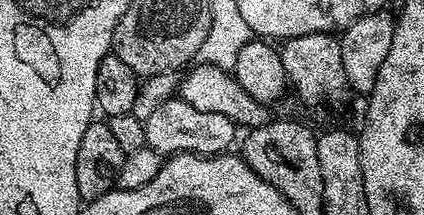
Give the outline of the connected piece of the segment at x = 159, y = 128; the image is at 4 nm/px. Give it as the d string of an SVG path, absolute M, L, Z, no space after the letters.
M171 98L160 104L155 114L147 117L143 123L146 145L162 154L192 152L198 156L220 156L232 149L229 147L232 146L233 139L235 144L239 136L238 125L231 118L207 110L195 110L191 102L180 98Z

